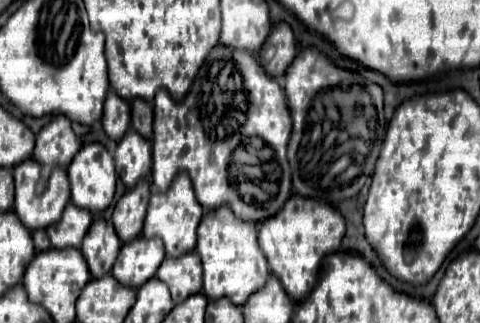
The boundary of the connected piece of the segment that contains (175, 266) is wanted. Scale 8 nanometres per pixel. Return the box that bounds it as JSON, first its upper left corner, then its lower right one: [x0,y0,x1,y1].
[157,250,201,304]

